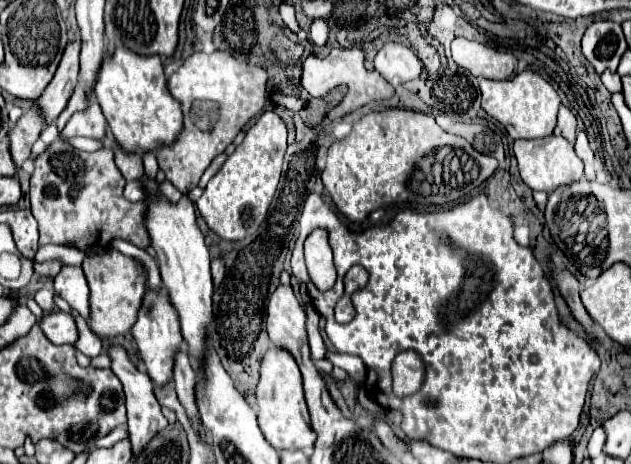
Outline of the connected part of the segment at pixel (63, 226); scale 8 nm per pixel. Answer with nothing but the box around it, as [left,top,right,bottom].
[31,142,149,252]

